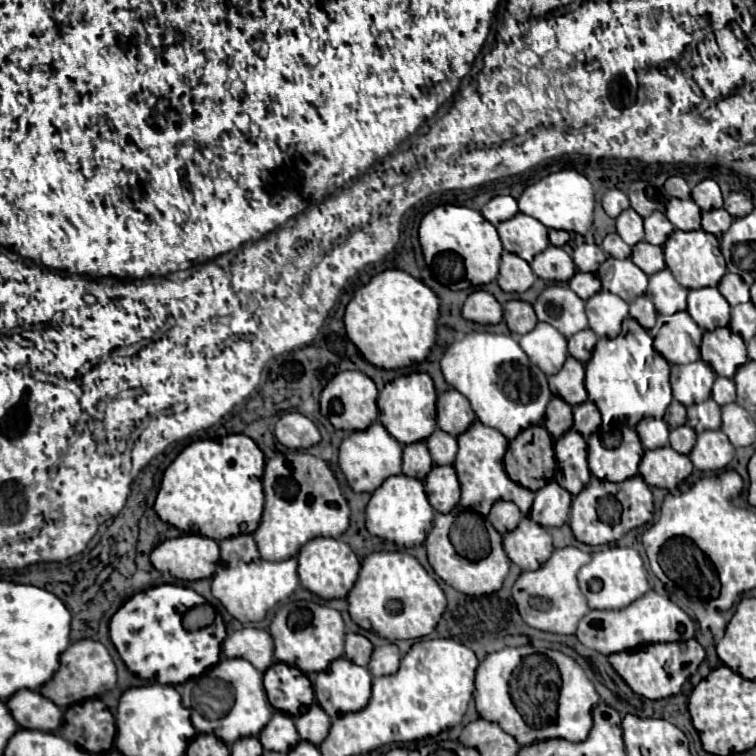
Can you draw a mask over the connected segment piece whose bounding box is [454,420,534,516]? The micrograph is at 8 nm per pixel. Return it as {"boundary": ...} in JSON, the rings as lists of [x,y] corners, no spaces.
{"boundary":[[[476,420],[462,436],[458,436],[458,448],[460,450],[458,450],[458,456],[456,456],[456,462],[454,462],[454,470],[458,474],[458,482],[460,482],[460,488],[462,488],[460,504],[464,508],[470,508],[470,510],[486,516],[494,502],[510,500],[520,508],[520,512],[524,516],[528,516],[534,494],[530,490],[522,488],[520,484],[514,484],[508,478],[508,474],[504,470],[506,446],[508,446],[508,440],[498,430],[484,426],[480,420]]]}

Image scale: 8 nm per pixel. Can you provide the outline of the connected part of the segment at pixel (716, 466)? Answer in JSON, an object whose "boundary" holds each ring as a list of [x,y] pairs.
{"boundary":[[[706,430],[698,434],[698,442],[688,454],[698,470],[722,470],[734,456],[734,446],[722,430]]]}

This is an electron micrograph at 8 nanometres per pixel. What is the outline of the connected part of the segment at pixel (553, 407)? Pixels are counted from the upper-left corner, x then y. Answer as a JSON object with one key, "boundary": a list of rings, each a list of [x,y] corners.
{"boundary":[[[552,398],[546,408],[544,426],[552,438],[562,436],[572,428],[572,408],[562,398]]]}

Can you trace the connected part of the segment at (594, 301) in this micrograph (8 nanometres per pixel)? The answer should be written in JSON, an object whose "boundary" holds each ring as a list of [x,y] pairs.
{"boundary":[[[600,290],[586,300],[586,316],[596,336],[614,338],[622,328],[622,320],[628,316],[628,304],[620,296]]]}

